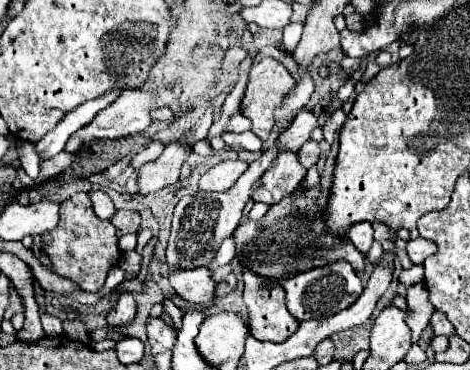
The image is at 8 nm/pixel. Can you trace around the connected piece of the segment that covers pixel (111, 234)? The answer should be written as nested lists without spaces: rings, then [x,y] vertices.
[[[77,193],[61,203],[59,223],[53,231],[41,235],[41,249],[51,261],[51,271],[55,275],[75,281],[83,291],[97,293],[105,285],[109,269],[115,267],[123,257],[117,241],[119,239],[113,223],[95,215],[87,193]]]

